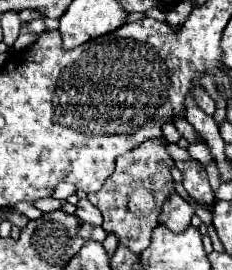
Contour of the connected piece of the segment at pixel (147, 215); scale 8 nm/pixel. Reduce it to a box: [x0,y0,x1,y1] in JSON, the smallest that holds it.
[87,139,177,253]

